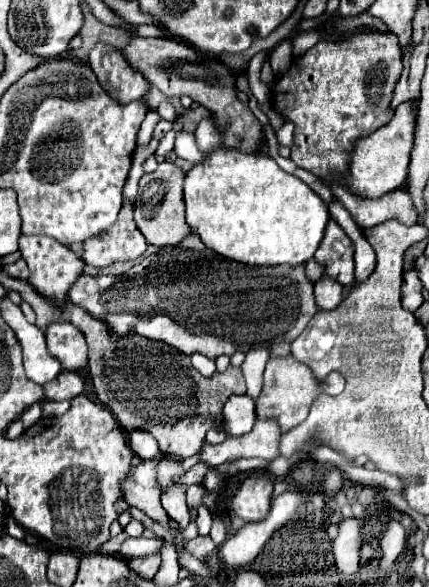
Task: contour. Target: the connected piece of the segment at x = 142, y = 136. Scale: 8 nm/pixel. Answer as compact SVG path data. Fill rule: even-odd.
M149 110L137 134L137 145L147 145L152 139L156 124L161 120L156 110Z

